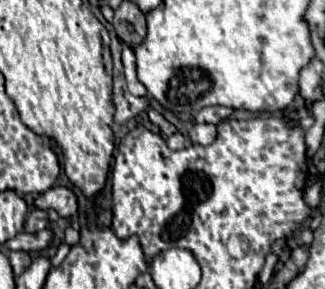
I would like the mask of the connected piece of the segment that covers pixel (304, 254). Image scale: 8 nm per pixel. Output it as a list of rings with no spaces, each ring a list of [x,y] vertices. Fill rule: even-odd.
[[[295,247],[295,249],[291,251],[291,259],[293,259],[297,271],[303,271],[303,269],[305,269],[307,257],[309,257],[309,249],[307,249],[307,247]]]

